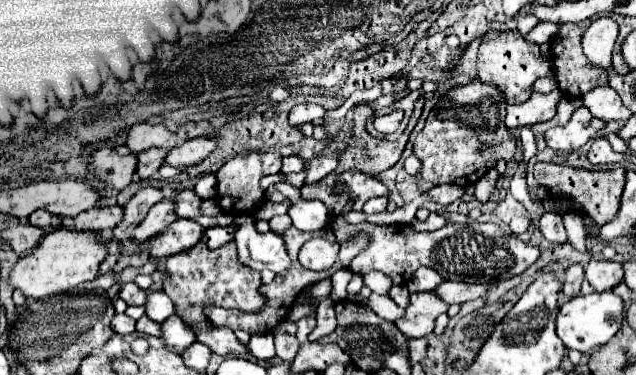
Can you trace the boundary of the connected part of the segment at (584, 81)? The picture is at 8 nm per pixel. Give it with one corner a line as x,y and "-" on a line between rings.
590,19
578,24
558,24
558,33
551,39
559,89
573,97
583,97
593,87
609,85
608,72
593,67
581,49
581,35
589,25

